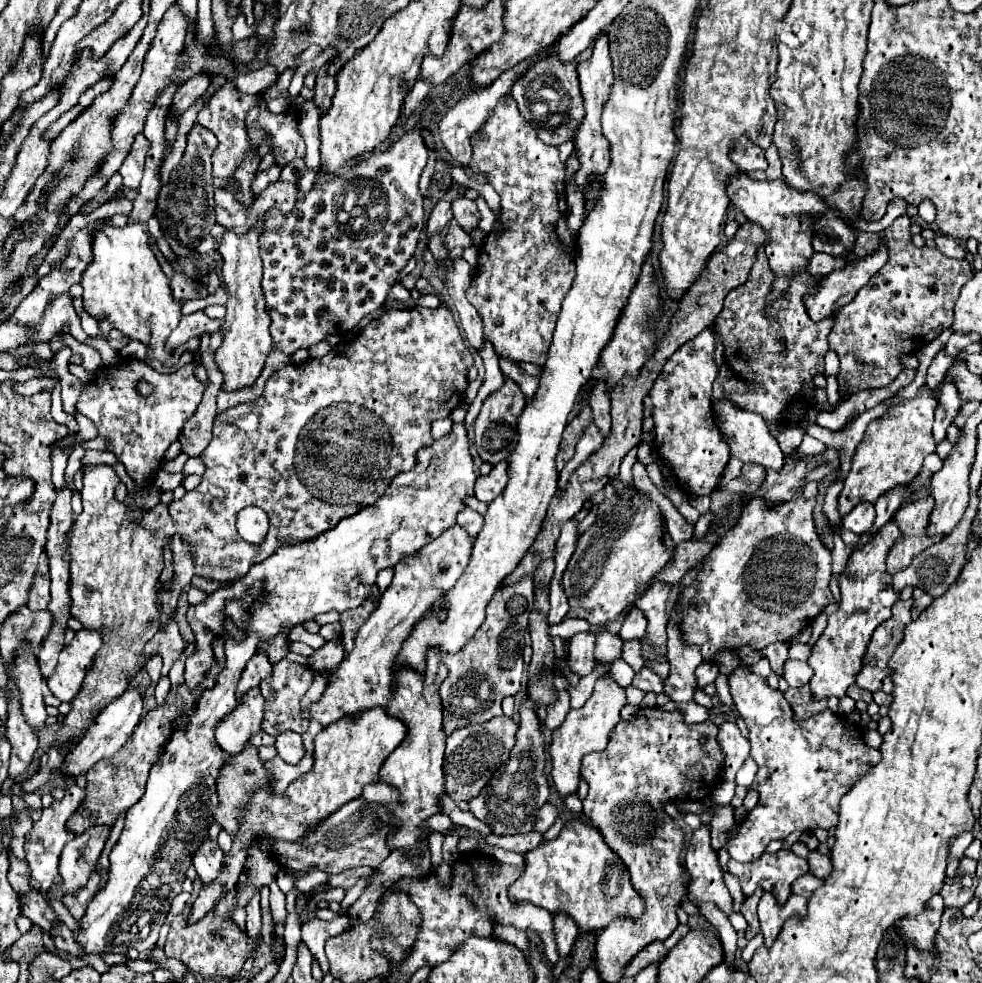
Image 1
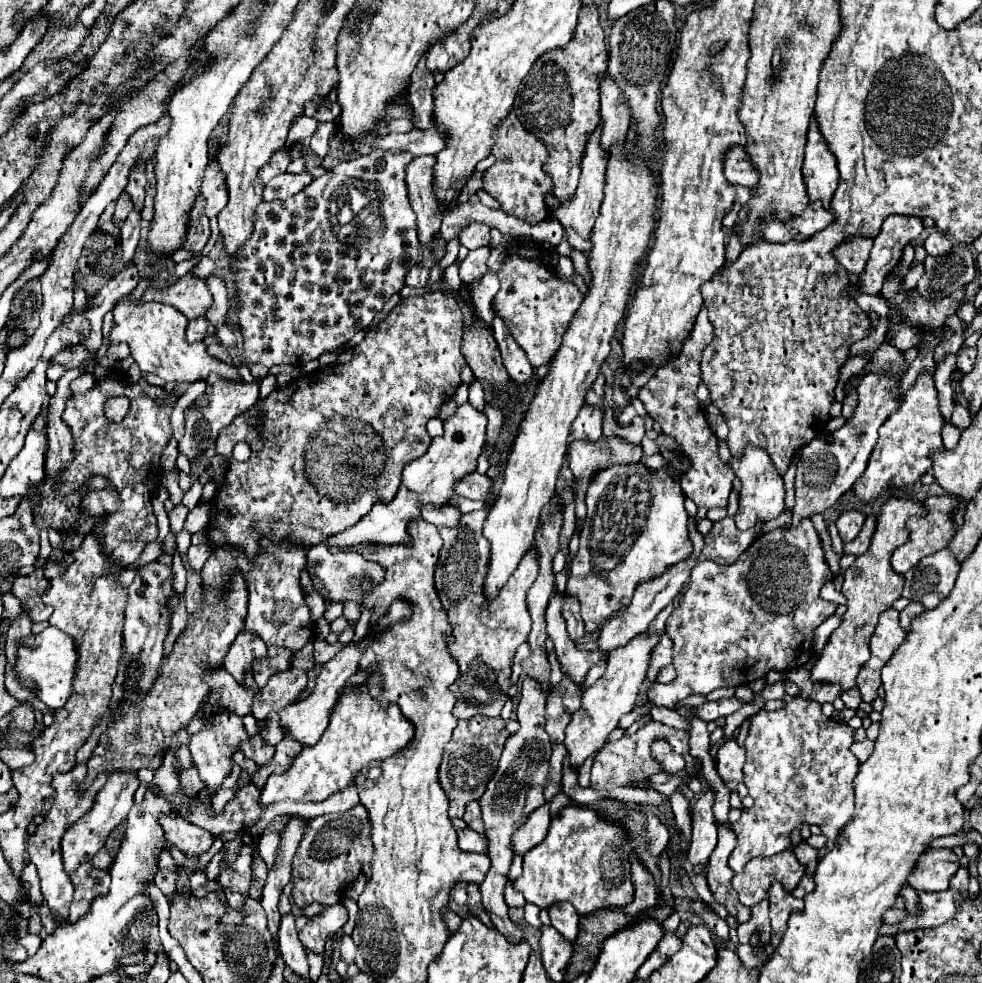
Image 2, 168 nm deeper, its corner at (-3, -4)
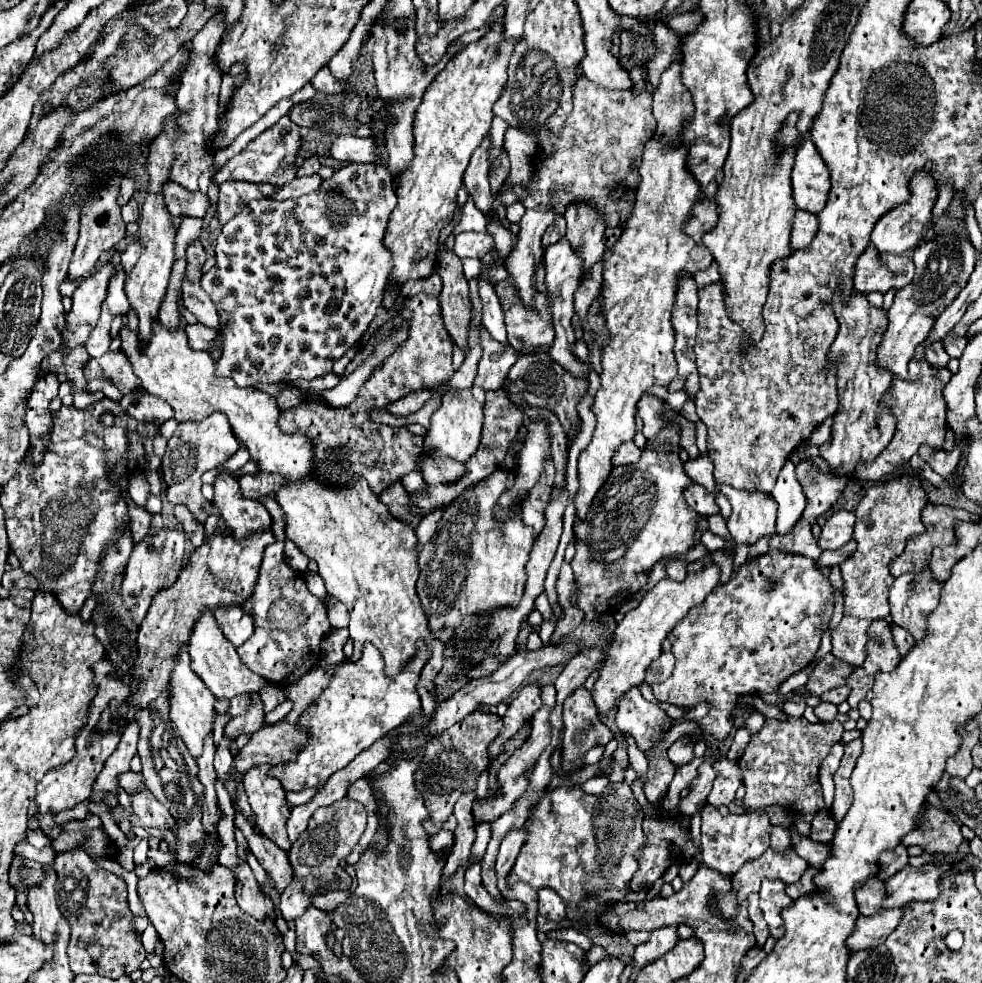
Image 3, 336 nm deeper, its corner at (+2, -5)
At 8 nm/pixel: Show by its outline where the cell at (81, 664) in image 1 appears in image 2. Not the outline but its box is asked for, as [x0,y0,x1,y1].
[15,628,77,710]

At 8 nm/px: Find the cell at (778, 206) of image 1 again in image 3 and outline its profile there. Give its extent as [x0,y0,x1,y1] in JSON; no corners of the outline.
[792,211,818,249]

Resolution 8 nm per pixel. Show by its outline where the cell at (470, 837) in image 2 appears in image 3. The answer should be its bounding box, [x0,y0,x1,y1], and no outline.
[430,829,454,851]

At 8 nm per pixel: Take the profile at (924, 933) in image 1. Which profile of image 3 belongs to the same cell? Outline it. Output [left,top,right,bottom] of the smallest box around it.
[858,879,886,915]

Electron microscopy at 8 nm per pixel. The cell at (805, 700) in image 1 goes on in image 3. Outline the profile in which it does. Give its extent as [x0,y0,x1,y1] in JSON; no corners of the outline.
[806,653,852,697]

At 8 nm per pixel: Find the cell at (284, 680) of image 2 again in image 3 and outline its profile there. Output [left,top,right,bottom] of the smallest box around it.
[230,693,252,717]

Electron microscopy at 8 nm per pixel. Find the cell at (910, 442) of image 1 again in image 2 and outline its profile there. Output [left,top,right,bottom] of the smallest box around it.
[853,374,945,502]

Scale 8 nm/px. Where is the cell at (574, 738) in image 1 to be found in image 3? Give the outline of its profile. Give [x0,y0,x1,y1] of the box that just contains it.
[592,563,720,715]

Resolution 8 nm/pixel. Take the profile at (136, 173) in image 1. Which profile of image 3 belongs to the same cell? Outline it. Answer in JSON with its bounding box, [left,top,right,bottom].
[122,199,140,223]

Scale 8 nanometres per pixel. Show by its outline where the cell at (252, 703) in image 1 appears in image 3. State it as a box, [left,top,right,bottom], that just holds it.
[188,611,276,699]

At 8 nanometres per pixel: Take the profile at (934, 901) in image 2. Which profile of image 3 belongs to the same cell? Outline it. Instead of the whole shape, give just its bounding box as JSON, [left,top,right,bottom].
[848,907,906,951]

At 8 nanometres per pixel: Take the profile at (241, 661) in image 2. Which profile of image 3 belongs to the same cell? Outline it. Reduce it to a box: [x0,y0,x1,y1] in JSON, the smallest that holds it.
[214,607,254,647]

